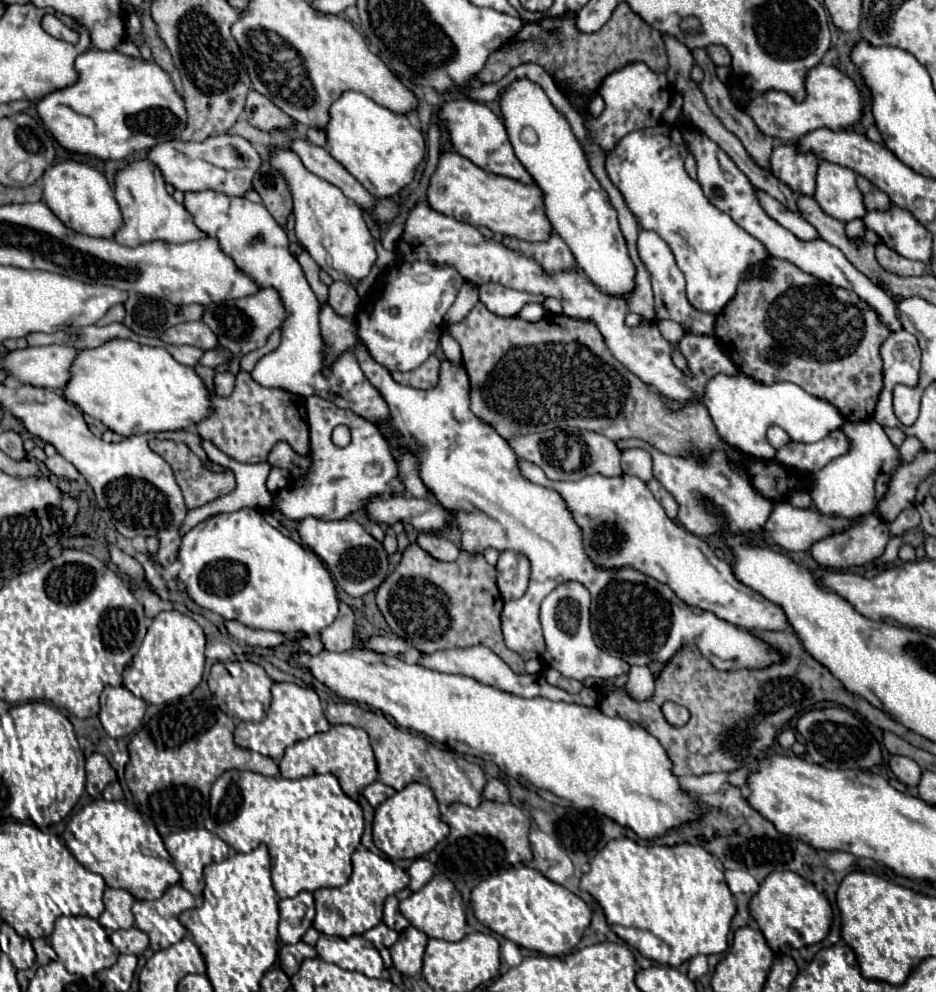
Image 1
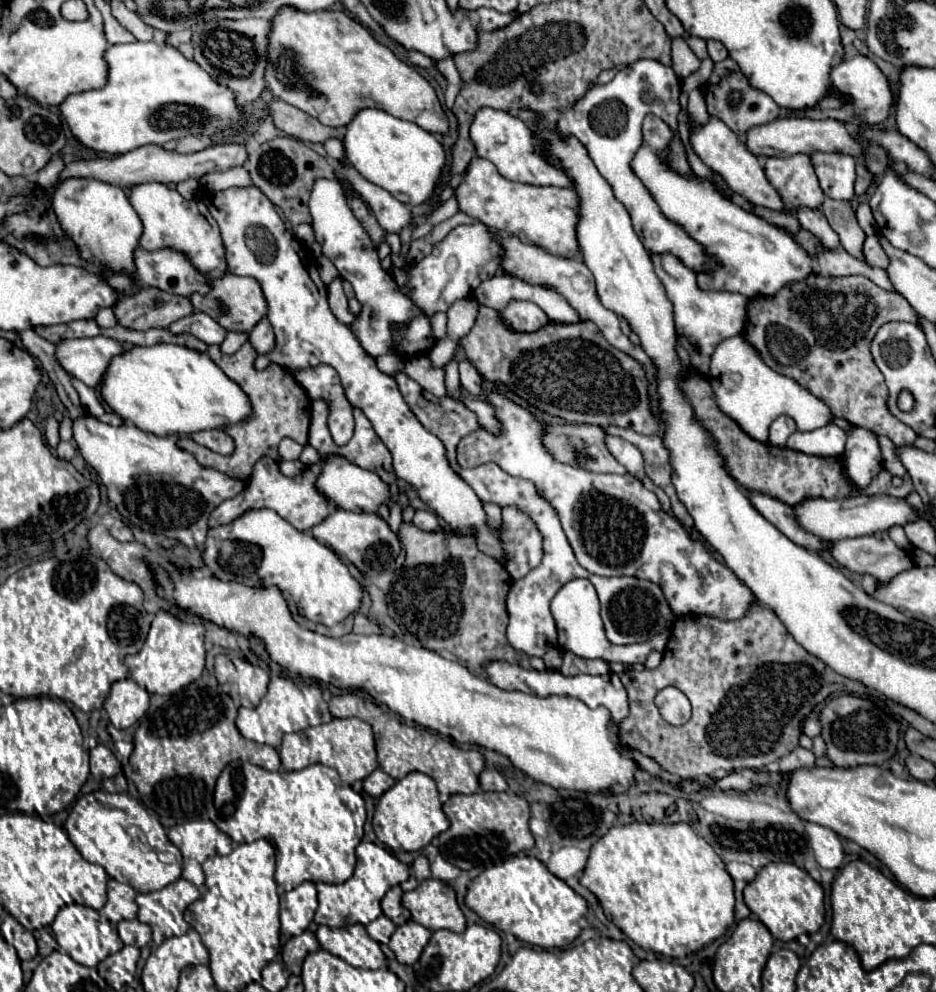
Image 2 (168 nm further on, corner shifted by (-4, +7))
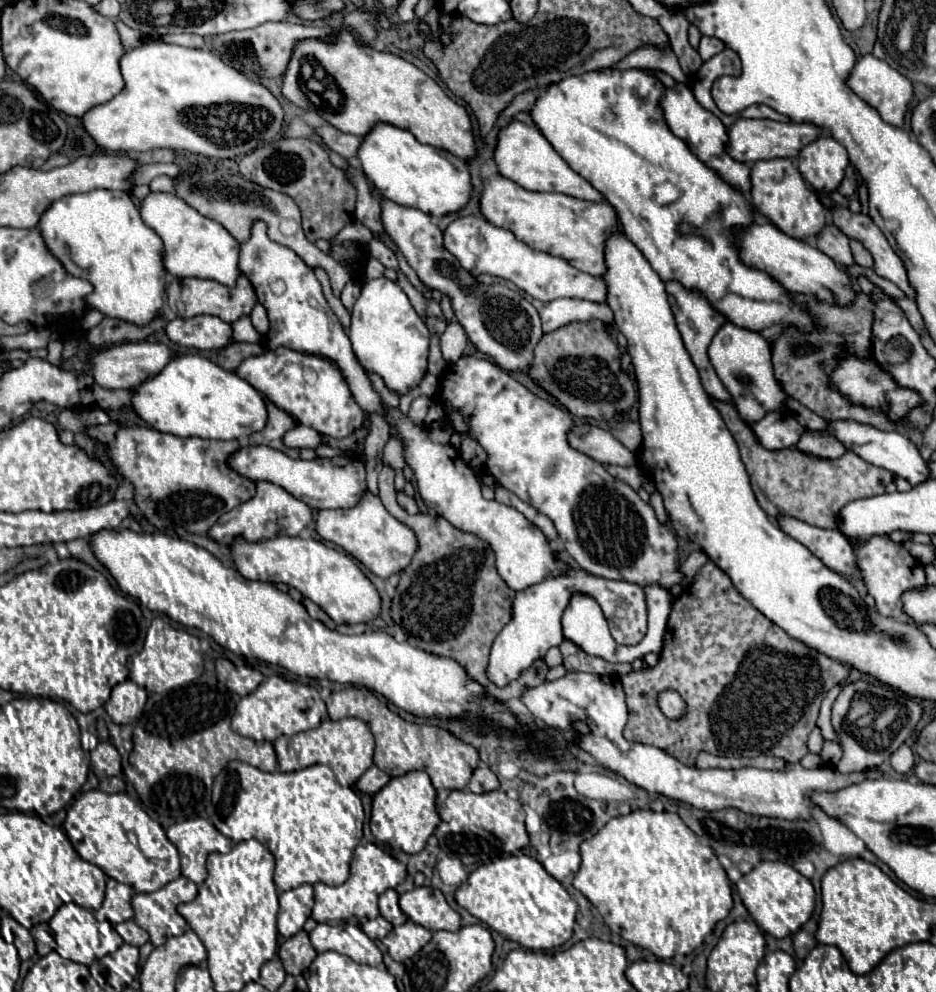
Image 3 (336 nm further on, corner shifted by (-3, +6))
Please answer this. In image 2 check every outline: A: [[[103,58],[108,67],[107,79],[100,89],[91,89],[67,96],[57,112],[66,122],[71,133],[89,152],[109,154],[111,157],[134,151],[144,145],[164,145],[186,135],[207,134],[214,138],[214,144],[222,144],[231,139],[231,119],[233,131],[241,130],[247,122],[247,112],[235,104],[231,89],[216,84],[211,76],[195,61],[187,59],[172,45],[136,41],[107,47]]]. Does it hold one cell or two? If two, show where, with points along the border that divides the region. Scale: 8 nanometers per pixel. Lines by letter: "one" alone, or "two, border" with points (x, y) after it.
A: one

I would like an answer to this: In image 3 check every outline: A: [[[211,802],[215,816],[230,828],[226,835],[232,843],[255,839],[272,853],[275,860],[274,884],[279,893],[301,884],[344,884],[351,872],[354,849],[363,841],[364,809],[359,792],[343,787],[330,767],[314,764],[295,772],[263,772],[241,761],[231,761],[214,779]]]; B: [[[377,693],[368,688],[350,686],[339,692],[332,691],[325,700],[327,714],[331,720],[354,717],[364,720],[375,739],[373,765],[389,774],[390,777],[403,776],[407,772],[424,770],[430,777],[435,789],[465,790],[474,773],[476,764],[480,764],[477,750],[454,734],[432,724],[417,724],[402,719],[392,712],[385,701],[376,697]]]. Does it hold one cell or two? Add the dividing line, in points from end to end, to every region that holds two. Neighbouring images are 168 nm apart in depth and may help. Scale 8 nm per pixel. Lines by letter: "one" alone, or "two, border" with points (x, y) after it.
A: one
B: one

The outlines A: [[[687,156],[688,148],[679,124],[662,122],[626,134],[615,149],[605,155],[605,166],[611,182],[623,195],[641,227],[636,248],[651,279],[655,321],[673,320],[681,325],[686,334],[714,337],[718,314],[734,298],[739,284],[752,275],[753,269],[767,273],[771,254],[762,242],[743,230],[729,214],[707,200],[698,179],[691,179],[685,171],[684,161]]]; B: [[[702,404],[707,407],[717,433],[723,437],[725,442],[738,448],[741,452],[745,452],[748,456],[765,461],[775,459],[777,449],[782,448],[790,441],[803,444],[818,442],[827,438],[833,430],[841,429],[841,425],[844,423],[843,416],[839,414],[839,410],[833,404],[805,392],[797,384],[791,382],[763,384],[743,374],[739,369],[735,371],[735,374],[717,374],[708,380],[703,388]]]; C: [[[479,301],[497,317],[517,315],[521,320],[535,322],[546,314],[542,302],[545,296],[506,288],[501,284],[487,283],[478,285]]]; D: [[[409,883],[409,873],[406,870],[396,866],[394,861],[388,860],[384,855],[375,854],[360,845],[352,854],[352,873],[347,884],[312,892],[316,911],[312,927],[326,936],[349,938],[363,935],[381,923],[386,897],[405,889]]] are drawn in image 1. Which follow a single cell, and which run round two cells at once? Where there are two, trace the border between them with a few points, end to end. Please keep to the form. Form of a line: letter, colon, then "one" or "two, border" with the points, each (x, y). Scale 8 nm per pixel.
A: two, border (641, 228), (654, 231), (670, 249), (684, 276), (688, 301), (698, 309), (717, 314)
B: two, border (791, 440), (778, 425), (771, 425), (766, 430), (765, 437), (776, 449)
C: two, border (541, 304), (537, 302), (527, 303), (515, 314)
D: one

